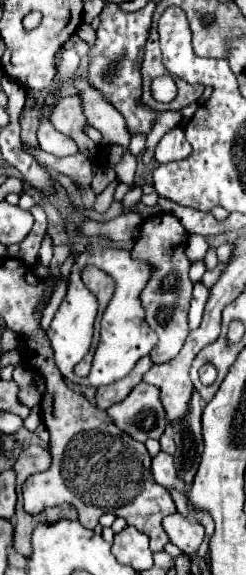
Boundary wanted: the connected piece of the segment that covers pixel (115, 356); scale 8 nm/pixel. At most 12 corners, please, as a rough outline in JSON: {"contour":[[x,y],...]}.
{"contour":[[87,248],[69,284],[95,264],[117,282],[101,318],[93,370],[75,384],[125,378],[157,336],[139,290],[151,266],[125,250]]}

